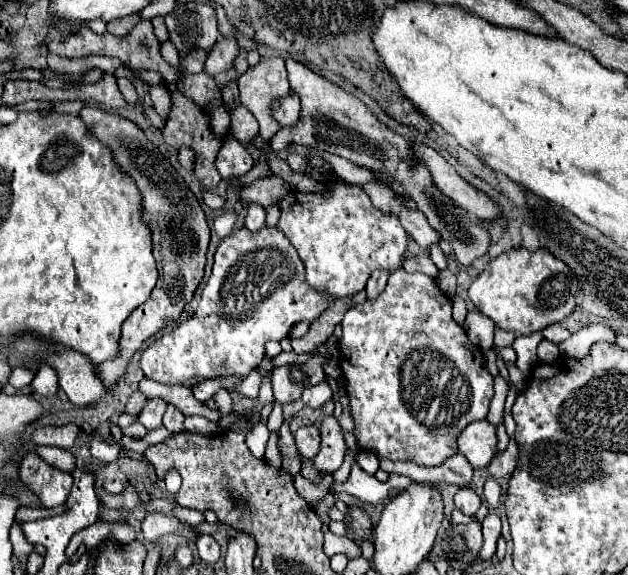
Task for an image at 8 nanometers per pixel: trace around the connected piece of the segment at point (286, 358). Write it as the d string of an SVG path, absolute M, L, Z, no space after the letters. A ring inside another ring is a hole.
M282 351L275 358L272 358L274 369L285 364L305 364L311 359L311 354L296 354Z

